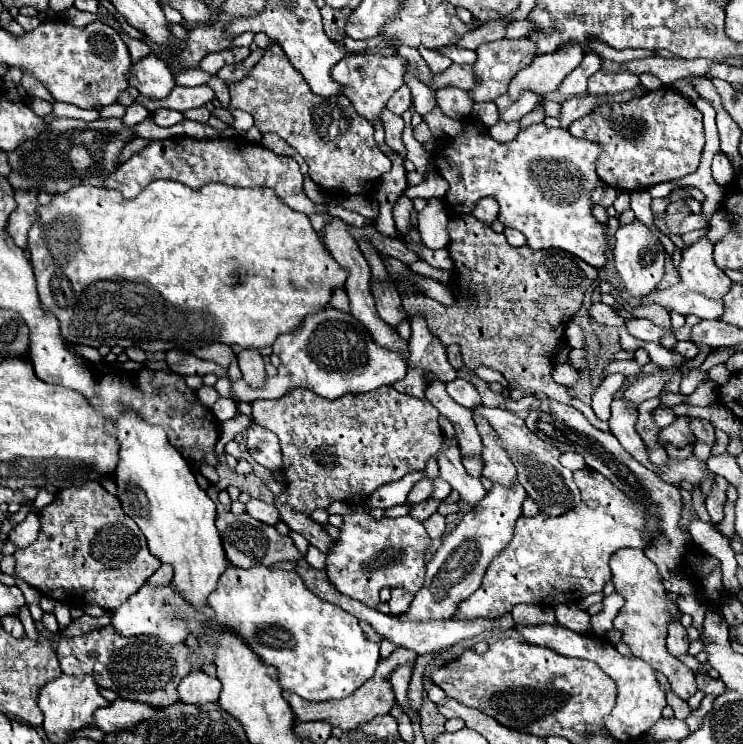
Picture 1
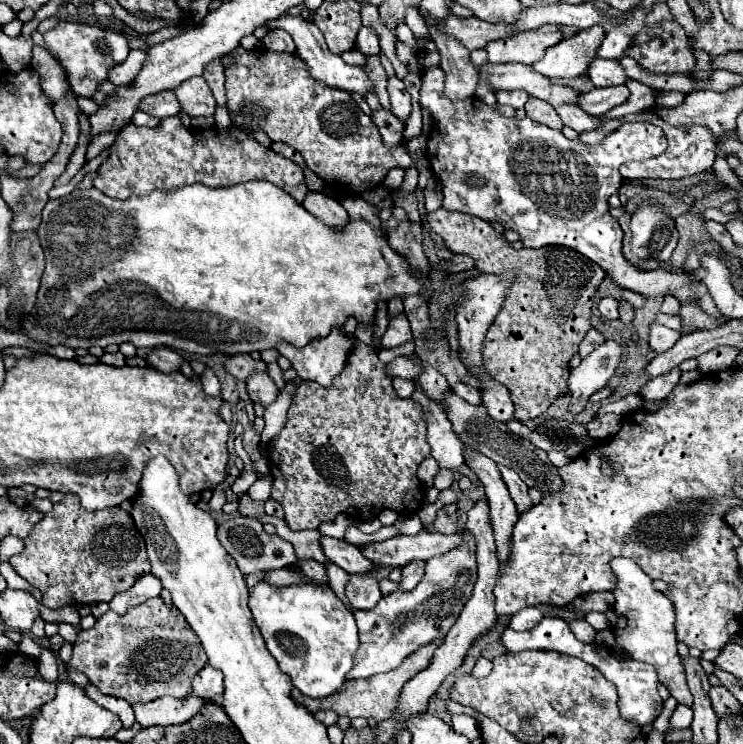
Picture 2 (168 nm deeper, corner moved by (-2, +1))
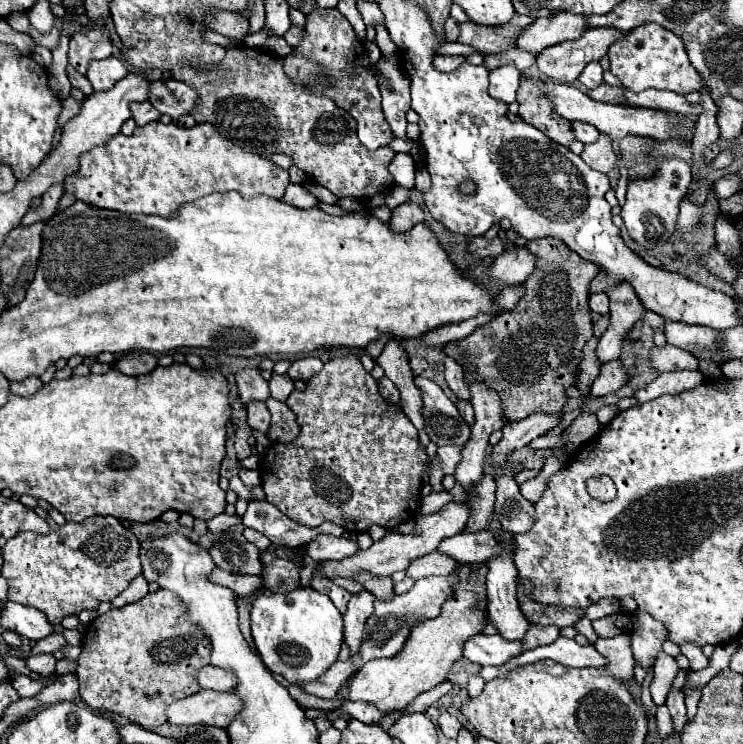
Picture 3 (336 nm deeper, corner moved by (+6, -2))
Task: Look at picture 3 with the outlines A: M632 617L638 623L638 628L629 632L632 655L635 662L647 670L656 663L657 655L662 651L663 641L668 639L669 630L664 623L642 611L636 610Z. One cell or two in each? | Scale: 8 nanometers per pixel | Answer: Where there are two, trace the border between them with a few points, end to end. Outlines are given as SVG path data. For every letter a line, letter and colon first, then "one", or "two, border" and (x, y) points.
A: one

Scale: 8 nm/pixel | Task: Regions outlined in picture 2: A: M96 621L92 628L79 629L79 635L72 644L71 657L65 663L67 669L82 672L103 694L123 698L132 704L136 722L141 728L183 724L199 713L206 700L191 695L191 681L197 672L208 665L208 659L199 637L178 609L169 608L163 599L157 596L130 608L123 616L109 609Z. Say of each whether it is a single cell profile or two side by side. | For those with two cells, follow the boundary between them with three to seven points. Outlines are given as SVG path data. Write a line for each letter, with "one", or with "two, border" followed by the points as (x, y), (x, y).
A: two, border (190, 695), (183, 697), (162, 695), (148, 701), (132, 704)

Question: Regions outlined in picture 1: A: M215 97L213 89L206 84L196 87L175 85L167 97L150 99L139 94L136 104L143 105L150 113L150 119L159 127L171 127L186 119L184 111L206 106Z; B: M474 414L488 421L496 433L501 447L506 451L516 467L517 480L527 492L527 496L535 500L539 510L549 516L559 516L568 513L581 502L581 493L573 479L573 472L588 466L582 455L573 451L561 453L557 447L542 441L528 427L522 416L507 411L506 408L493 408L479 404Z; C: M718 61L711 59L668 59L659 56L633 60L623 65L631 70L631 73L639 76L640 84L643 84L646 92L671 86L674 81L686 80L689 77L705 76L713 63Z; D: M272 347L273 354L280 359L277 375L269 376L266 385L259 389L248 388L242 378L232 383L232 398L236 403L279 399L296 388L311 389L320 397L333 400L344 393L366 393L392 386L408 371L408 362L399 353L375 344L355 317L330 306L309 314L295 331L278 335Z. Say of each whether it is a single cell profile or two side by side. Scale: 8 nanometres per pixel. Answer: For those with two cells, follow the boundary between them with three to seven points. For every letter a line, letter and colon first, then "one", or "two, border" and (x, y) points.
A: two, border (182, 113), (171, 108), (158, 108), (150, 114)
B: two, border (562, 453), (559, 456), (559, 462), (566, 468), (574, 471)
C: two, border (638, 75), (645, 71), (651, 72), (664, 85)
D: one

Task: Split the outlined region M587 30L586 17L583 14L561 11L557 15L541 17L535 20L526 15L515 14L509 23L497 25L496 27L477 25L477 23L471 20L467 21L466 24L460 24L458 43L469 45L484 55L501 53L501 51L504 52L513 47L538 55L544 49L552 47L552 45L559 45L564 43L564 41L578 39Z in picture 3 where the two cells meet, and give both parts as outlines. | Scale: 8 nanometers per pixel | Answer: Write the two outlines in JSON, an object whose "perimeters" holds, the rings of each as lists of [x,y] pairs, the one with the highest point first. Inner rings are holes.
{"perimeters":[[[[561,11],[557,15],[535,19],[534,23],[514,40],[513,47],[538,55],[552,45],[578,39],[587,30],[586,17],[583,14]]],[[[518,14],[513,15],[509,23],[496,27],[477,25],[470,20],[460,24],[458,43],[469,45],[484,55],[501,53],[512,49],[514,40],[533,23],[532,18]]]]}

